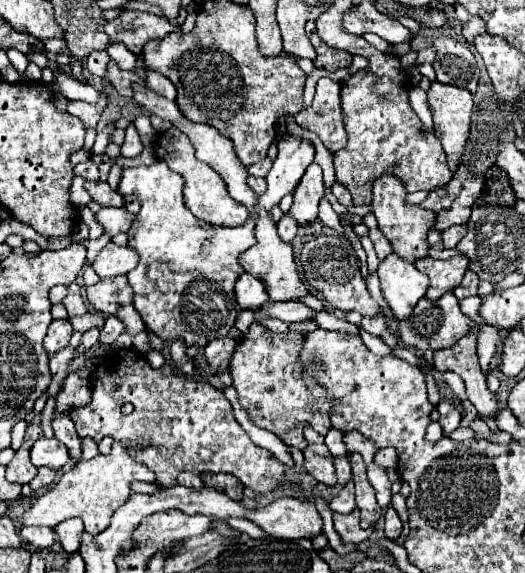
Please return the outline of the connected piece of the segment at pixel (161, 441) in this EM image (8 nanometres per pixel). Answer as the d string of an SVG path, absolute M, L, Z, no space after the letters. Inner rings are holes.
M135 348L107 350L99 360L99 364L95 364L89 382L93 392L91 402L81 408L73 408L69 412L69 418L75 422L79 438L91 438L93 442L101 442L105 436L111 436L113 440L121 442L127 448L131 458L149 466L163 488L175 486L177 474L185 470L193 474L203 474L203 472L233 474L239 478L243 486L249 486L255 494L267 494L283 486L285 466L269 450L259 448L249 440L247 432L235 420L229 400L223 396L223 392L215 390L211 384L181 376L169 364L155 370L147 362L147 358ZM127 404L133 406L129 414L123 412L123 406Z

